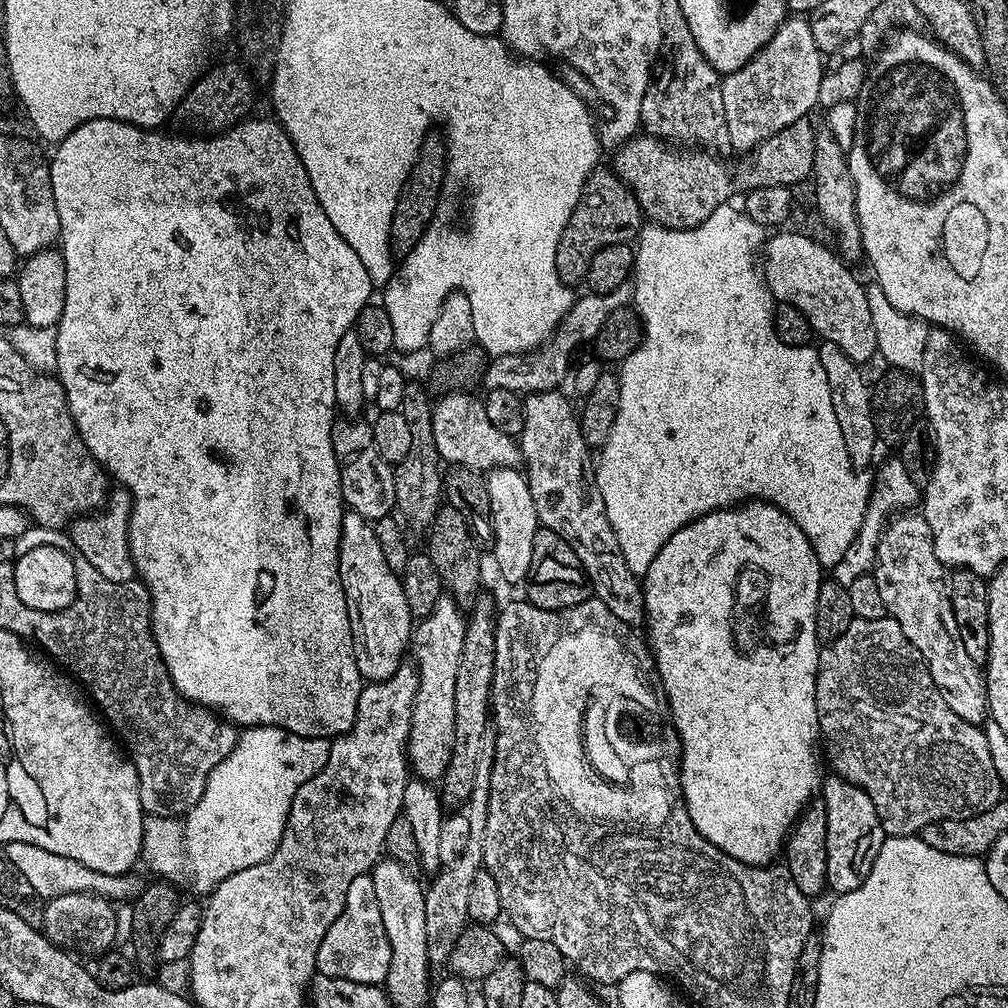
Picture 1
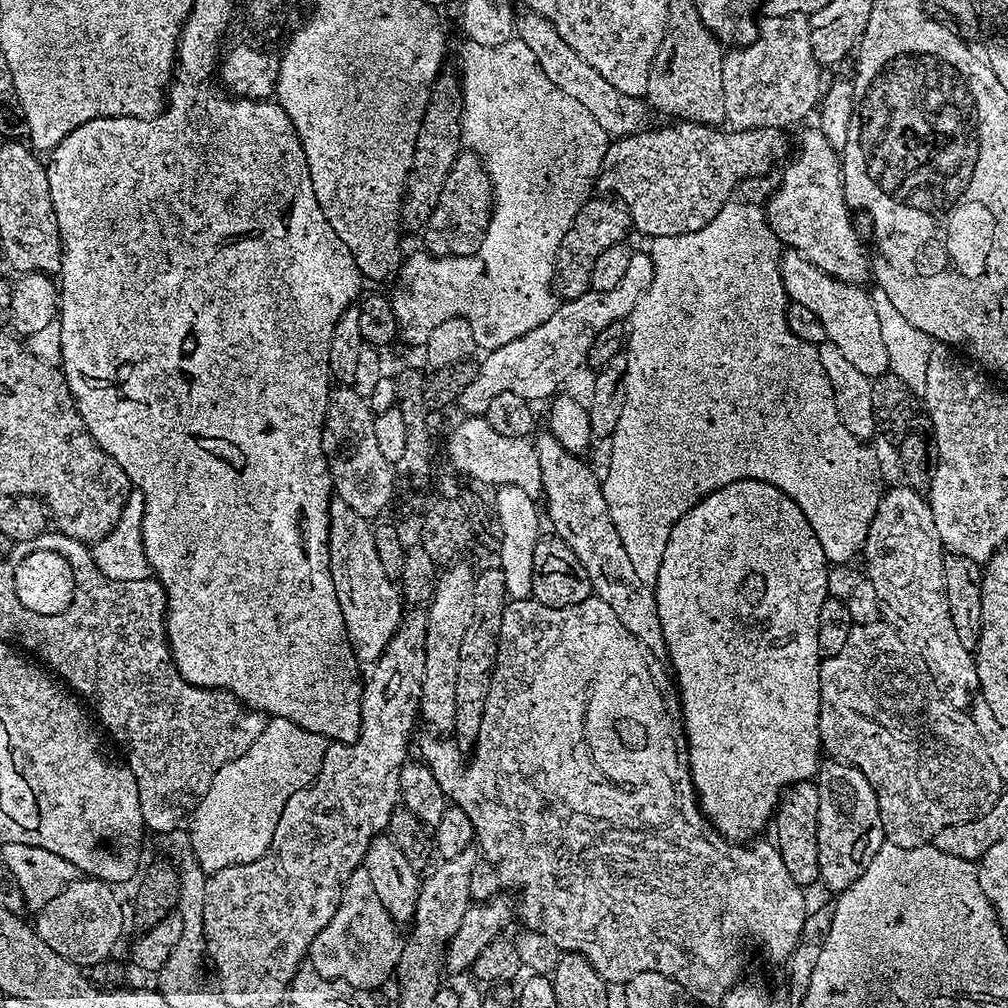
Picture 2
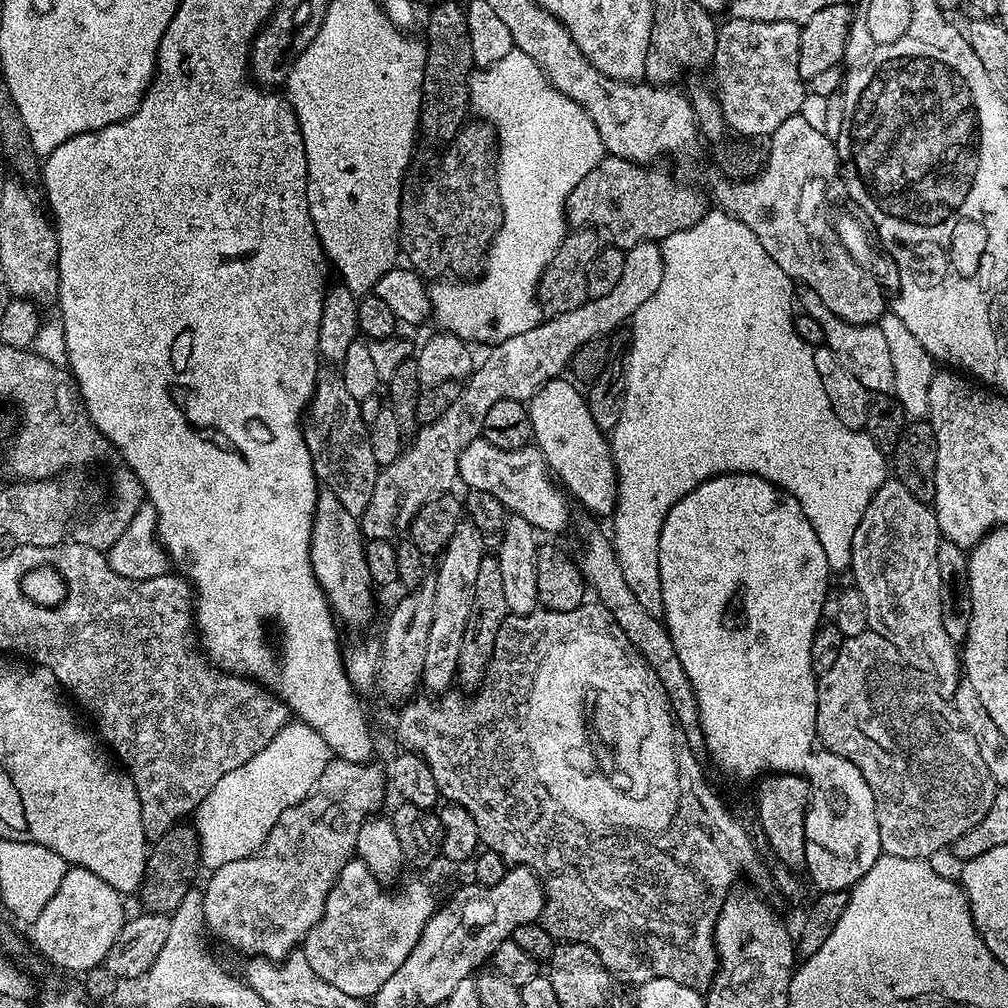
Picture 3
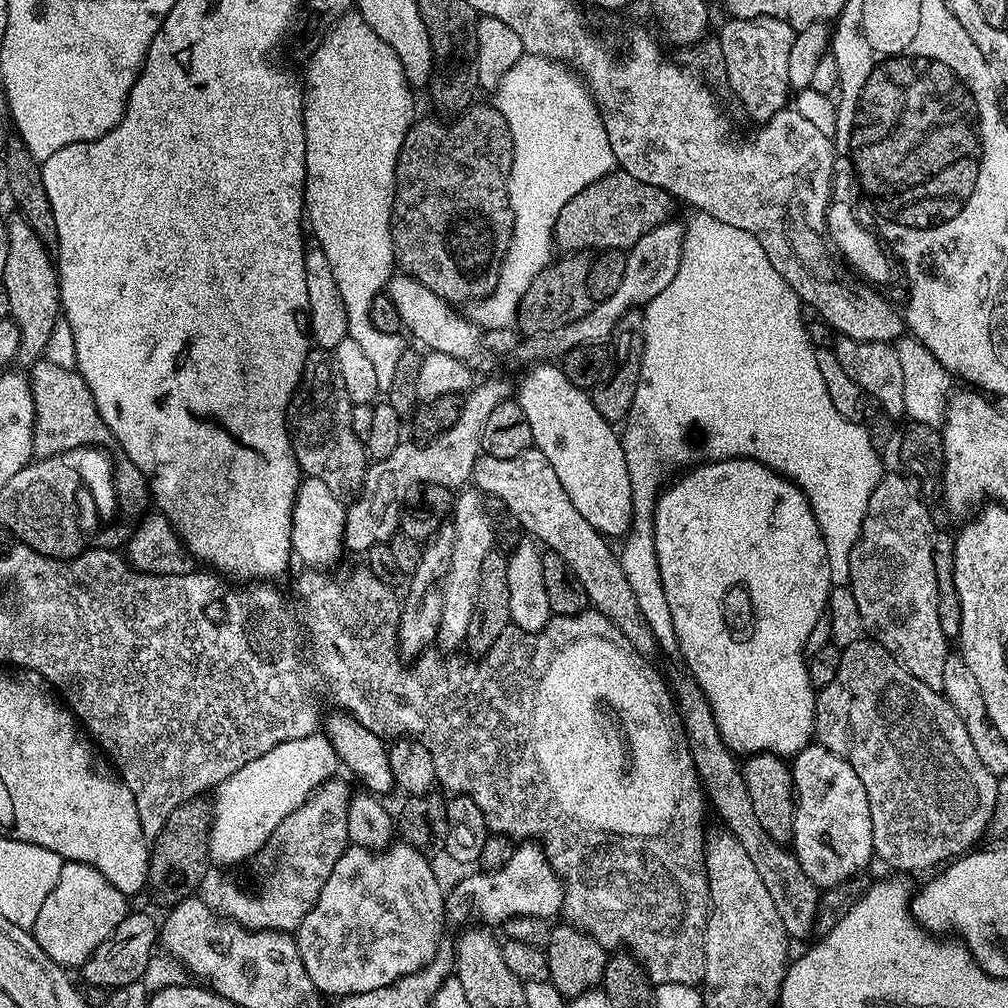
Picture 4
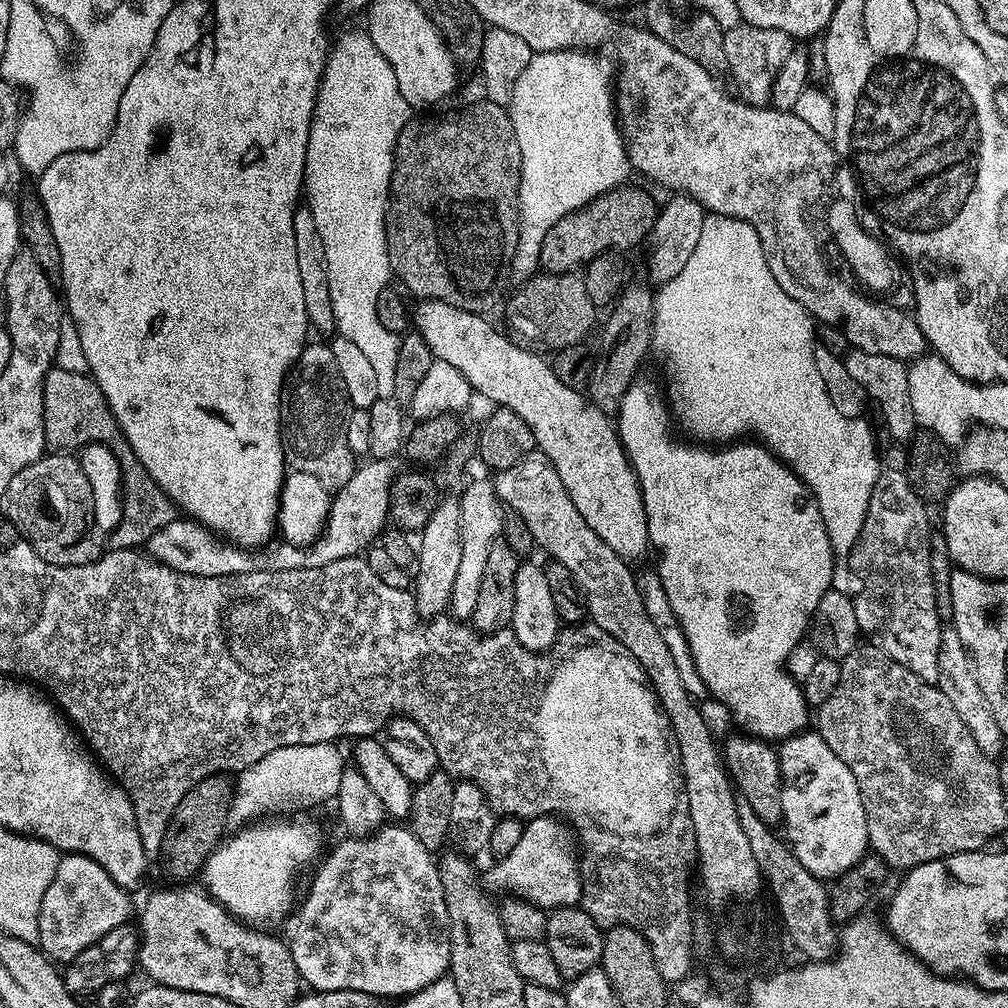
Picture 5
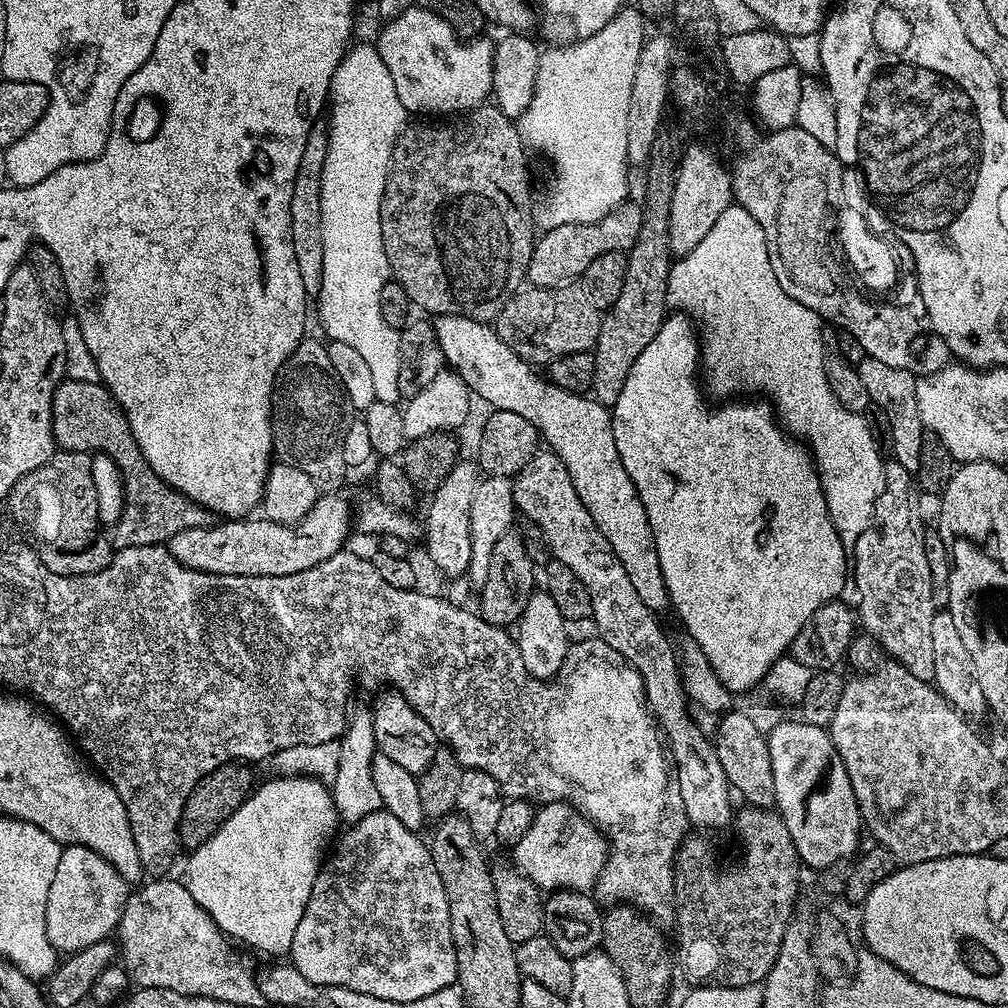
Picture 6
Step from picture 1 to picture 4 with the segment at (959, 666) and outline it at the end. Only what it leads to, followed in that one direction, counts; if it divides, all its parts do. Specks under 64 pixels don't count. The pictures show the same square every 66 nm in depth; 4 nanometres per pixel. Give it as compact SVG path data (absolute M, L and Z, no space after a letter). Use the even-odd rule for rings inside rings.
M885 474L881 476L878 486L874 490L874 494L870 494L870 506L866 510L866 518L862 522L862 530L858 542L854 542L854 550L850 550L850 574L848 575L850 587L854 598L858 602L858 614L862 614L862 622L865 629L874 637L876 643L884 645L884 648L891 654L903 668L910 674L914 674L914 678L918 678L922 682L933 686L939 686L942 682L942 670L946 658L950 654L949 637L942 634L942 625L938 622L938 582L934 574L934 554L932 553L932 538L934 535L934 527L932 528L932 516L928 513L929 505L921 500L912 487L908 485L903 475Z

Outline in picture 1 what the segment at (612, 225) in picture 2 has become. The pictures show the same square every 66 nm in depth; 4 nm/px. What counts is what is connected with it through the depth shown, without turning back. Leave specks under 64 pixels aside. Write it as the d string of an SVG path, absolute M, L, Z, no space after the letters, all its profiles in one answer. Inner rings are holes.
M604 166L597 167L588 177L588 183L584 185L584 195L580 197L580 203L572 211L572 216L568 219L568 225L562 230L560 241L556 247L556 269L560 279L569 286L576 286L579 280L581 283L587 277L590 262L594 258L594 254L598 254L598 250L611 244L627 244L635 241L640 234L642 227L640 203L637 202L627 186L617 178L615 171L605 168Z

